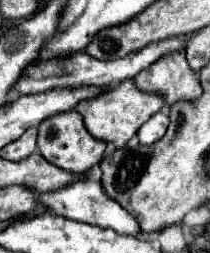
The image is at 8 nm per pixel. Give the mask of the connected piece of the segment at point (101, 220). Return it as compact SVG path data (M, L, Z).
M81 180L81 182L73 182L71 186L65 186L63 190L57 190L53 194L41 194L39 202L65 218L77 220L77 222L87 222L87 224L95 224L95 226L103 226L103 228L113 228L117 234L129 234L129 236L141 236L141 226L137 224L137 218L133 214L129 214L119 202L115 202L113 198L109 198L105 194L105 190L101 188L101 182L95 180Z

